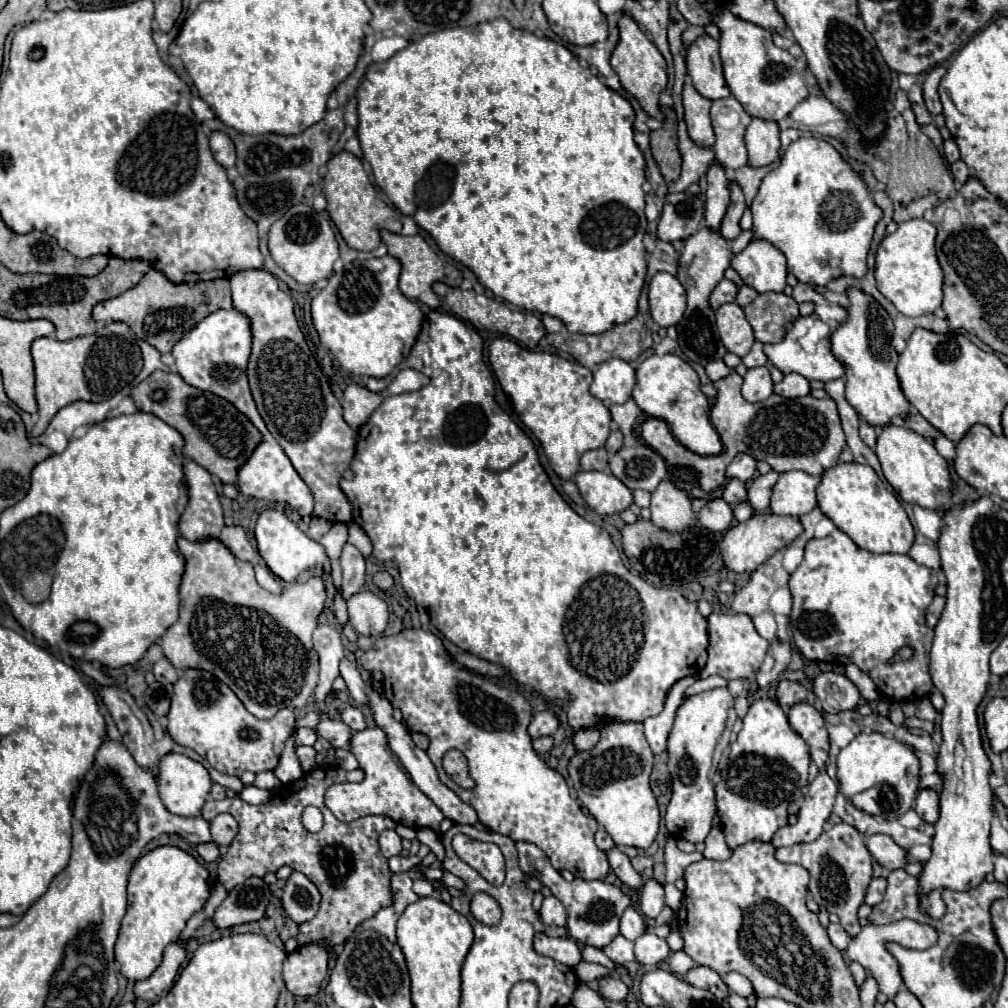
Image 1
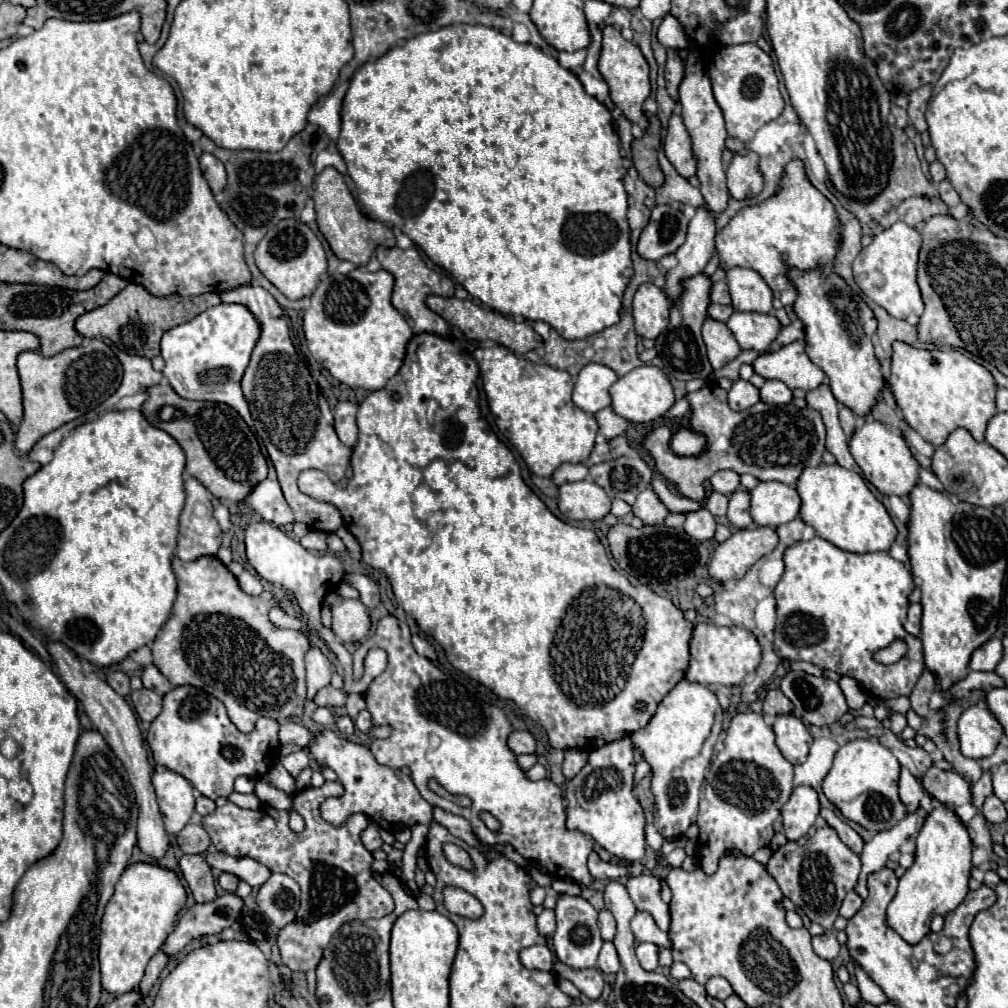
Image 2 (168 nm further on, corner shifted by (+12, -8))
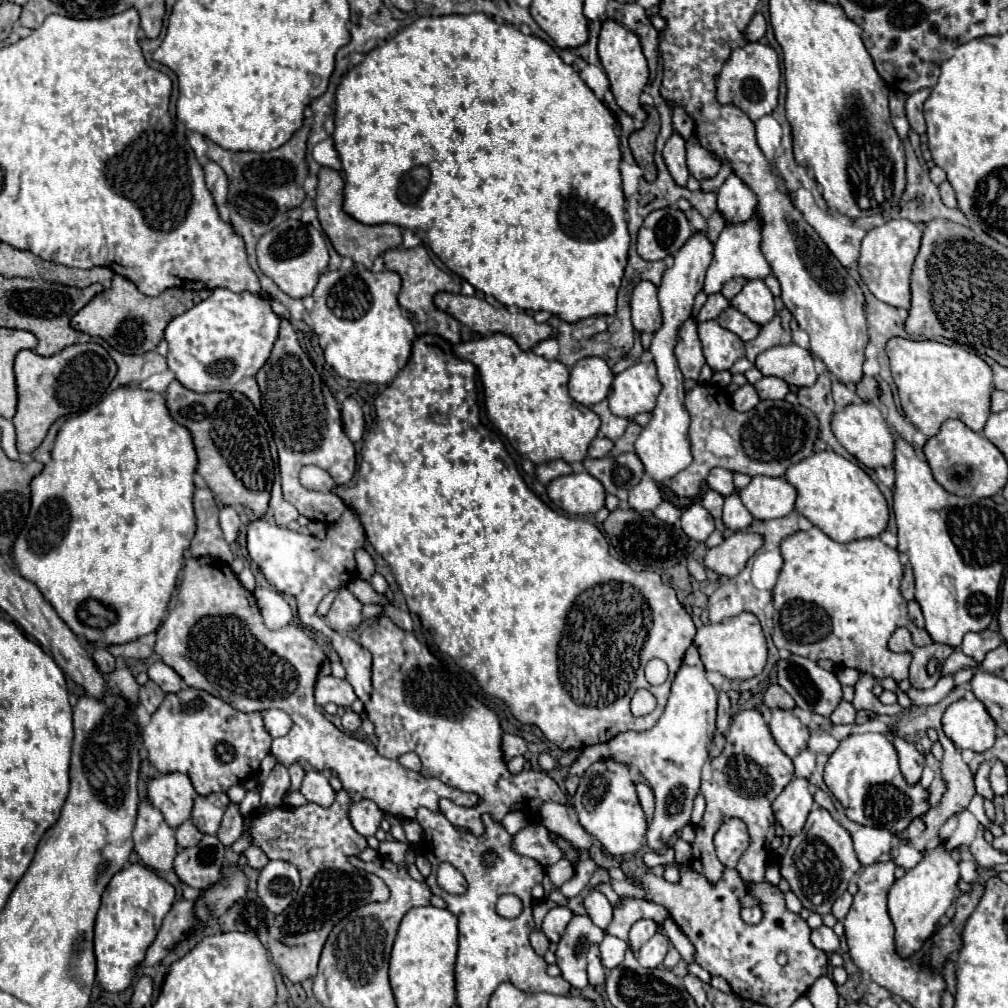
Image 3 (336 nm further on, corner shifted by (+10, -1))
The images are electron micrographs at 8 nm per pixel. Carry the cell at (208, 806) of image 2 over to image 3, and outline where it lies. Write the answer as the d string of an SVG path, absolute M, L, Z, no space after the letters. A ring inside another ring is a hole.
M209 794L209 796L197 796L193 806L191 822L199 828L203 834L217 834L221 818L229 806L227 794Z

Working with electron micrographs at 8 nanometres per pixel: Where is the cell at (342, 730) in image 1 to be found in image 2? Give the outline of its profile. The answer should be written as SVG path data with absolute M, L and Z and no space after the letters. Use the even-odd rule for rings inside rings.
M281 721L279 729L279 741L281 745L297 745L297 747L309 747L313 743L315 735L307 727L293 723L293 721Z

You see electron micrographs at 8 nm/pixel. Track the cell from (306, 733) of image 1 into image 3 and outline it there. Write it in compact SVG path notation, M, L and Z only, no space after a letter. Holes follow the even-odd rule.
M293 764L293 766L289 766L289 774L291 774L291 786L289 786L289 792L299 792L301 780L303 780L303 776L305 776L303 768L301 768L299 764Z

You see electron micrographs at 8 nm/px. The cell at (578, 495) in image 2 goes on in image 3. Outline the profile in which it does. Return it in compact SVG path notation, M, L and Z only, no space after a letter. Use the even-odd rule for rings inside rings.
M589 472L555 478L547 486L547 494L567 514L595 514L605 506L605 488Z

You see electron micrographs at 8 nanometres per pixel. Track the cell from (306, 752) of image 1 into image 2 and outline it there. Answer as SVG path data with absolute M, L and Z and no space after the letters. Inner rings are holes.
M275 763L275 767L271 767L271 771L267 771L267 775L263 775L263 779L269 781L271 785L275 785L277 789L283 789L285 793L297 791L297 779L281 763Z

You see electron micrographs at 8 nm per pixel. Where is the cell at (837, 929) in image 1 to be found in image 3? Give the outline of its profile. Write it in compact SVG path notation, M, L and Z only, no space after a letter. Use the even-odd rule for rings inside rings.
M819 926L811 932L811 942L815 948L823 950L825 954L833 954L839 948L839 938L835 936L835 932L827 926Z

